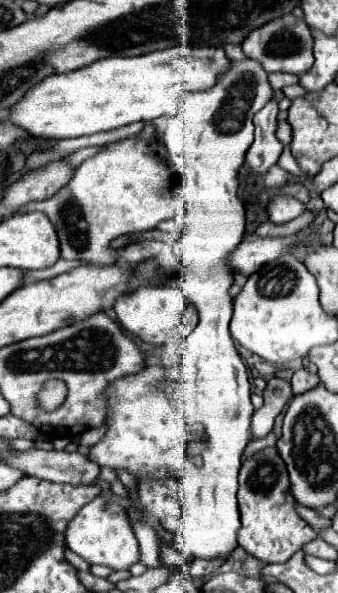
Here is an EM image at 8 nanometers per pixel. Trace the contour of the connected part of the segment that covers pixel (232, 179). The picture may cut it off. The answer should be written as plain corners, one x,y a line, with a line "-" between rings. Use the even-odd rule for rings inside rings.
253,59
243,63
233,61
229,73
225,73
213,89
187,93
181,101
179,115
173,117
175,127
171,131
175,131
175,135
171,139
169,155
185,183
185,191
181,191
185,221
179,241
173,245
173,253
183,265
183,273
177,279
177,285
187,293
199,315
197,327
187,337
187,351
181,363
173,369
173,385
179,389
187,423
199,423
207,433
205,443
195,443
195,447
201,447
201,455
189,455
189,463
185,467
187,473
181,479
179,495
183,507
183,529
175,532
172,547
188,561
209,559
227,563
237,549
237,531
241,527
237,507
237,475
241,467
241,455
253,437
251,415
255,409
249,399
251,385
247,367
241,361
229,335
229,321
233,315
233,297
229,295
229,289
235,281
229,267
229,255
245,237
245,207
237,197
237,169
245,163
245,153
253,143
253,115
261,109
261,105
265,105
265,101
269,101
269,97
273,97
273,89
269,87
265,69
261,69
261,65
257,65

